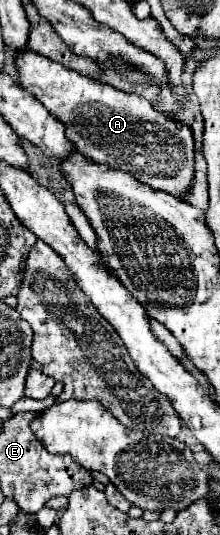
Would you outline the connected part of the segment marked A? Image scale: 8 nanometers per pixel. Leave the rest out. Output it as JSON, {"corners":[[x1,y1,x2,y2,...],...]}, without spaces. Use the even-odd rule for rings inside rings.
{"corners":[[31,50,21,52,17,70,23,88,67,126,65,134,69,134,69,140,73,140,75,148,85,158,95,164,129,172,153,190,173,194,175,198,183,200,189,194,195,178,195,138,187,124,161,114,143,96,81,76]]}

